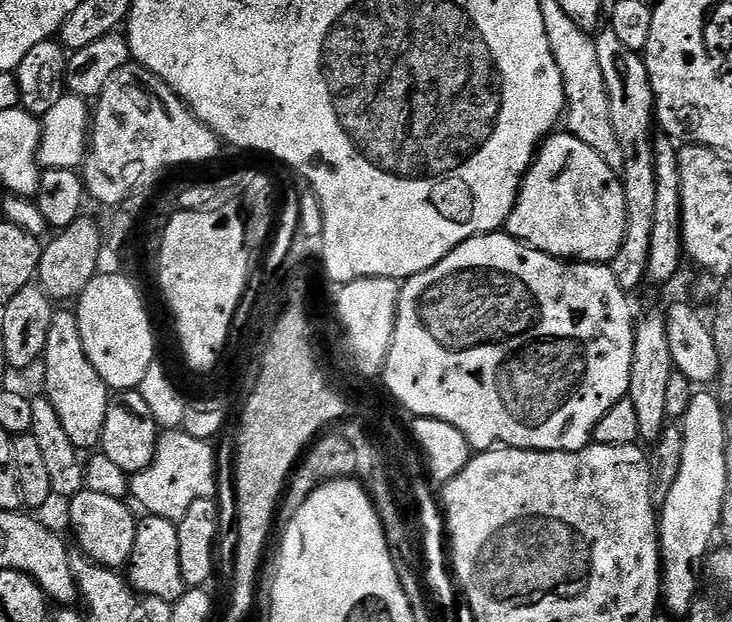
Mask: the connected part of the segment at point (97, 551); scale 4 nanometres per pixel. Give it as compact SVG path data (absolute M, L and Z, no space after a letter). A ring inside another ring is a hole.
M89 490L71 497L68 504L68 524L72 527L72 536L81 553L104 568L123 569L134 550L134 534L138 516L127 508L125 501L110 498L109 495L94 493Z

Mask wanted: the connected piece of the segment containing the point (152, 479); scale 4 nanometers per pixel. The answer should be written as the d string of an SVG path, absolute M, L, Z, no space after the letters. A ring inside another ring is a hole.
M167 429L161 433L155 448L154 462L146 470L135 473L130 482L131 495L151 516L179 523L196 501L213 499L216 492L216 462L209 441L192 438L183 429Z

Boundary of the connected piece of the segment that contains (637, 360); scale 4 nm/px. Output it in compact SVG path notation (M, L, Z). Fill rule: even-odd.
M648 312L636 320L636 337L632 343L632 361L630 362L630 386L627 400L634 402L634 411L638 414L640 440L654 442L663 434L669 423L666 414L666 393L670 383L670 374L674 371L670 342L666 334L668 325L665 313Z

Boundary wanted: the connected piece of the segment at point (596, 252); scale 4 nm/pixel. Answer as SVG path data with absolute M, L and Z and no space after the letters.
M560 131L549 135L541 143L528 173L524 175L516 204L508 215L506 231L515 240L520 240L539 252L559 256L561 260L608 264L614 254L618 254L628 229L624 185L617 169L608 165L593 148L586 146L586 142L567 131Z

